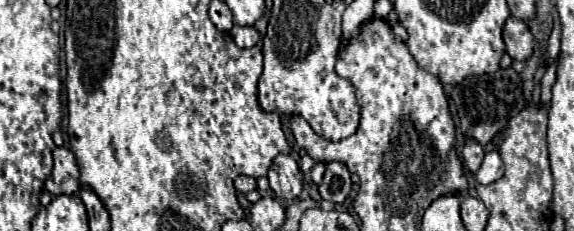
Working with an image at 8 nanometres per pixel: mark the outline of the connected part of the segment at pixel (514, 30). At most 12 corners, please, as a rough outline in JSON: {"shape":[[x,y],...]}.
{"shape":[[510,16],[502,38],[514,60],[532,54],[534,36],[524,20]]}

